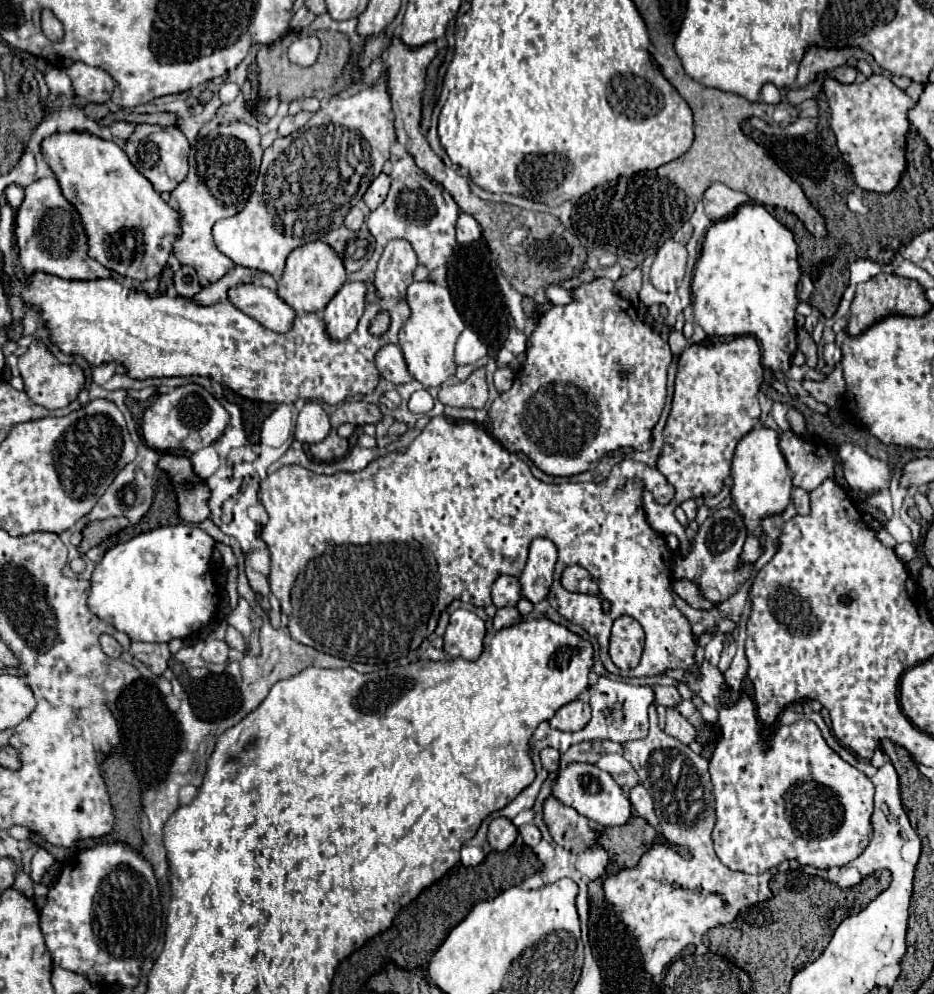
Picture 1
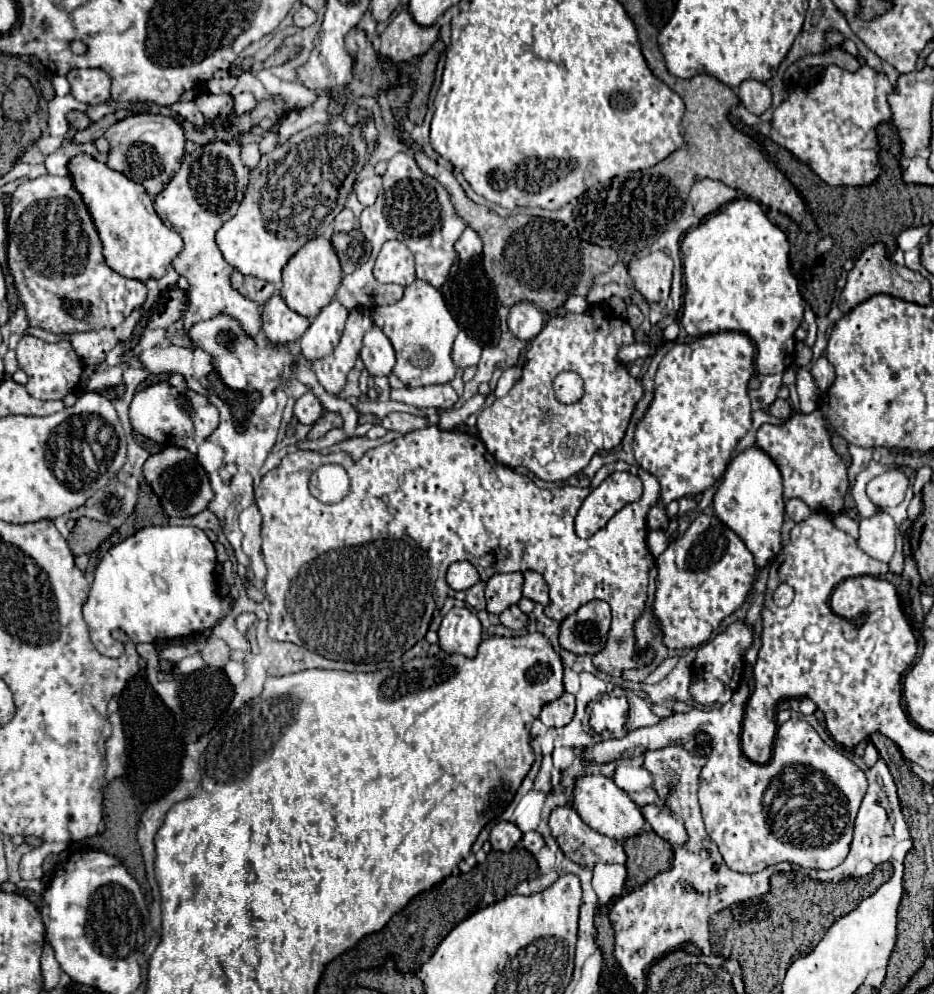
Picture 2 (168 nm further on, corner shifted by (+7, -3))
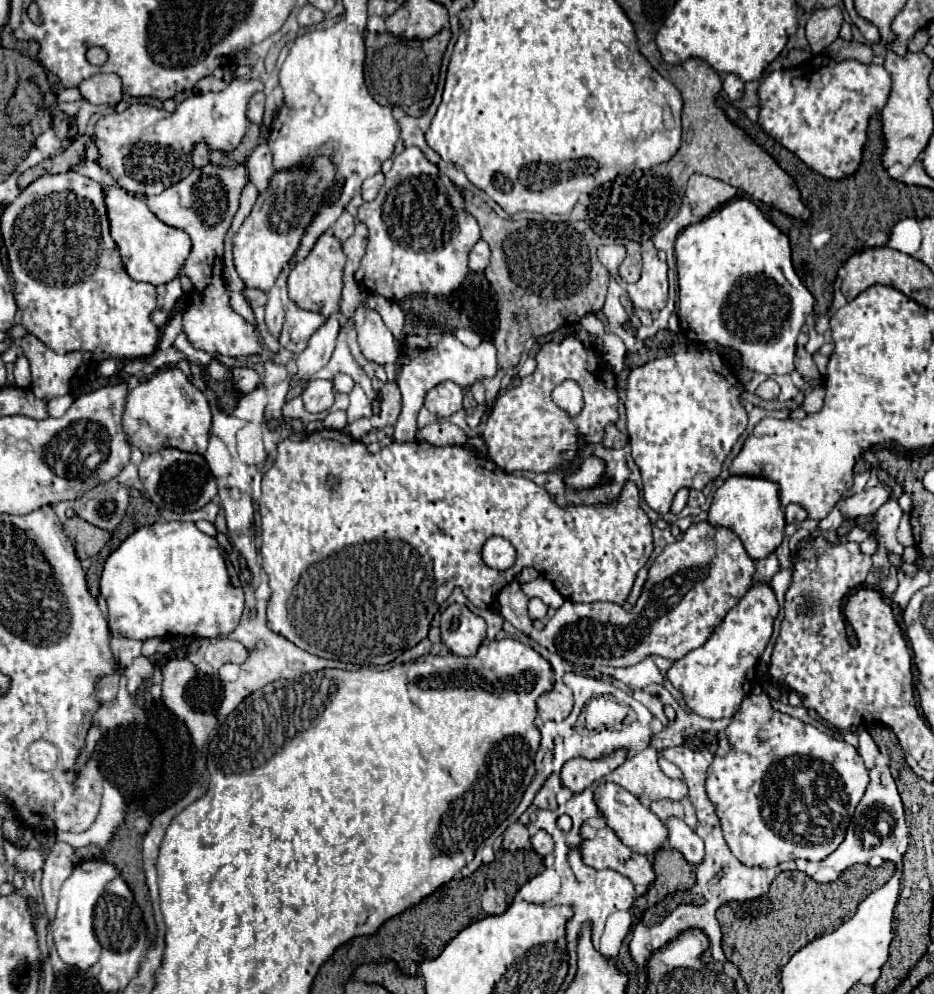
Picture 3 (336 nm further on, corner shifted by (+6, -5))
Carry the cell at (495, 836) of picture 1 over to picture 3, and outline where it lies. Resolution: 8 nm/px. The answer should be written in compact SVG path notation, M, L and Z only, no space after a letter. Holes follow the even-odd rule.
M516 822L516 824L512 824L512 826L506 828L504 840L502 840L502 848L510 850L510 852L522 850L522 848L526 848L528 840L530 840L530 834L528 834L526 826L520 824L520 822Z

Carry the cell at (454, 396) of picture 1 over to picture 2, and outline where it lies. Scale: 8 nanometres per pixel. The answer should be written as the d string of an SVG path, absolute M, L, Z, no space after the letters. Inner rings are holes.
M439 384L439 386L391 390L391 398L411 404L411 406L417 406L417 408L449 410L457 402L457 392L451 388L451 384Z

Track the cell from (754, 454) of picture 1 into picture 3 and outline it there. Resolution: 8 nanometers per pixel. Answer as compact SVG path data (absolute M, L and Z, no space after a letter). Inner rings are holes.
M730 476L714 494L708 522L734 530L752 560L770 556L784 540L784 512L778 496L778 484L756 476Z

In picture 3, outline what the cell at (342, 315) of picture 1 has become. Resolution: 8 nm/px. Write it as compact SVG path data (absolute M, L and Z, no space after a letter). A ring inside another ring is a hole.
M330 316L312 334L312 338L308 340L308 346L296 358L298 376L302 380L308 380L314 372L318 372L322 366L328 364L328 360L330 360L330 356L334 352L334 344L336 344L336 338L338 338L338 330L340 330L338 318L336 316Z

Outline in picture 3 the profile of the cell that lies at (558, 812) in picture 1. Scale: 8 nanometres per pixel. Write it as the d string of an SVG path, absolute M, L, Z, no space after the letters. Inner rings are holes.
M582 824L580 838L580 854L586 866L594 870L616 870L638 886L650 886L654 882L650 860L644 854L624 846L612 830L594 830L592 826Z

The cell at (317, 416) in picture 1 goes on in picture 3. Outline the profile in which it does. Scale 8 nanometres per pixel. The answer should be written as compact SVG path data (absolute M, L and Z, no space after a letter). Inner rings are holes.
M310 380L302 392L304 408L312 414L324 412L334 404L334 390L330 380Z

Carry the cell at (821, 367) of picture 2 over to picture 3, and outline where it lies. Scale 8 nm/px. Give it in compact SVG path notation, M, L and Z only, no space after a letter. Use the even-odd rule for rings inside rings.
M818 384L810 394L806 394L804 402L802 402L802 408L812 414L812 412L818 412L822 408L822 402L824 402L824 384Z

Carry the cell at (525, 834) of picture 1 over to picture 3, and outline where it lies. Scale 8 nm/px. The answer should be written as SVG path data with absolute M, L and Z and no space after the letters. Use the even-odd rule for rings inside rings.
M538 830L538 832L530 838L530 842L532 842L532 850L538 852L540 856L548 856L548 854L552 852L552 848L554 848L552 836L550 836L548 832L544 832L544 830Z

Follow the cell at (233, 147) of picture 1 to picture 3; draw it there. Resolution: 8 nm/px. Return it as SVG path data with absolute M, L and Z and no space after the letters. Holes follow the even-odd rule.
M206 164L194 168L190 176L178 184L166 188L162 194L148 198L148 208L168 226L184 230L192 240L192 252L184 262L182 274L186 274L192 284L192 304L184 312L184 334L196 350L204 350L218 356L252 356L260 354L260 344L254 328L232 310L226 284L222 280L222 256L224 238L238 210L240 192L246 184L246 168L238 164L236 168L226 168L218 164Z

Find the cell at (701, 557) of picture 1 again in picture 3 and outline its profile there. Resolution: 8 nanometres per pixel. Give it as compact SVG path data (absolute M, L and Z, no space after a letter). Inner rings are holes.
M694 522L678 542L668 544L668 546L662 550L662 554L654 560L654 564L652 564L652 568L650 568L650 572L648 572L648 580L646 580L646 584L644 584L644 590L642 590L642 594L640 594L636 606L632 608L632 612L624 612L620 606L610 606L608 602L578 604L578 602L566 600L564 606L560 606L560 608L556 610L556 614L550 618L550 622L546 624L546 628L536 634L534 640L536 640L538 644L542 644L544 648L548 648L550 652L562 656L564 660L568 660L568 662L572 662L572 664L584 664L584 666L590 666L590 668L596 668L596 666L632 666L632 664L640 662L640 660L646 658L646 656L662 656L662 658L670 658L670 660L680 660L680 658L684 658L690 650L700 648L700 646L712 636L712 632L716 630L716 626L720 626L720 622L724 620L724 616L728 614L728 610L732 610L732 606L736 606L736 602L740 602L740 598L750 590L754 572L756 572L756 568L754 568L752 558L748 556L748 552L746 552L746 548L744 548L744 544L740 542L740 538L738 538L730 528L712 526L710 522Z

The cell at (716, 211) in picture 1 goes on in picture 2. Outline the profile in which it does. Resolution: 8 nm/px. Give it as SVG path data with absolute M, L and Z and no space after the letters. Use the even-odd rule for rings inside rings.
M705 178L705 180L699 180L693 184L693 188L689 192L689 200L693 202L695 216L705 218L707 214L719 210L723 204L735 200L735 190L725 186L723 182Z

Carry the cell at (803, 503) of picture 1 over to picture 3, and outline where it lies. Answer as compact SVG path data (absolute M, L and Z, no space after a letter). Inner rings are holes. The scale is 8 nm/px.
M788 504L784 512L786 512L786 522L788 524L792 524L792 522L804 522L808 518L806 510L800 504Z

